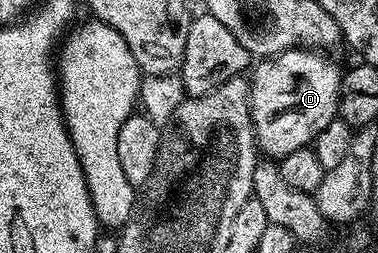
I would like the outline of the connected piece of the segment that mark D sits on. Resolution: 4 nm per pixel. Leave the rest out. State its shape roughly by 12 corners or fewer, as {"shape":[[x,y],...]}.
{"shape":[[288,49],[252,66],[257,148],[280,159],[337,117],[340,68]]}

